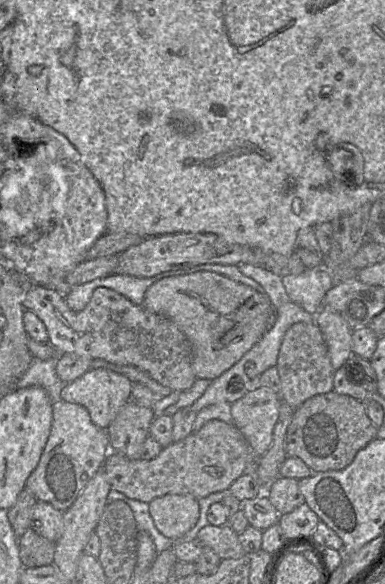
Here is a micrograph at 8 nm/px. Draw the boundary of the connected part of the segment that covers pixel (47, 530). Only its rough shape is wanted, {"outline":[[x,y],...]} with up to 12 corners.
{"outline":[[37,501],[30,528],[56,543],[63,512]]}

